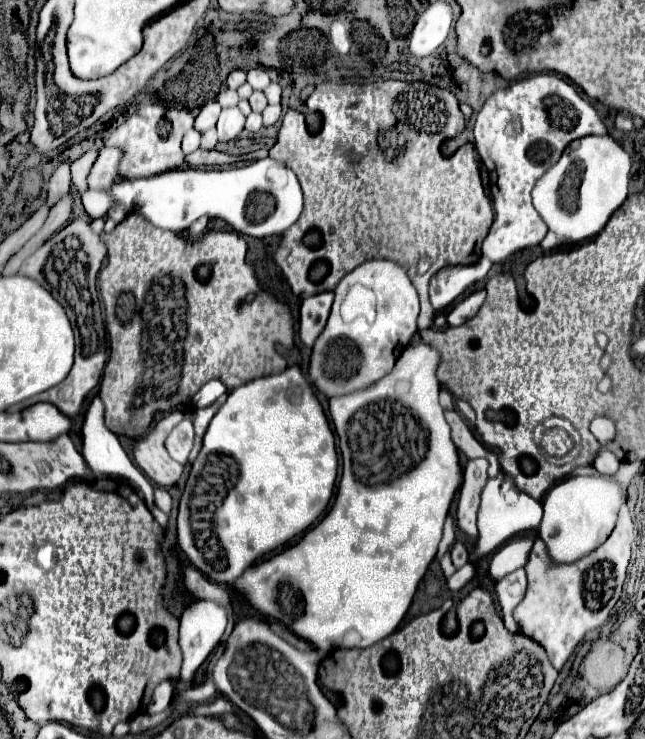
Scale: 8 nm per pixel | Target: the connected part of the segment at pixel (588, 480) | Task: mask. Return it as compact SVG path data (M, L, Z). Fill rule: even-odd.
M573 476L555 484L545 496L543 520L537 530L537 536L545 542L551 562L573 564L575 560L599 548L613 532L619 508L625 498L627 492L623 490L623 486L605 476Z

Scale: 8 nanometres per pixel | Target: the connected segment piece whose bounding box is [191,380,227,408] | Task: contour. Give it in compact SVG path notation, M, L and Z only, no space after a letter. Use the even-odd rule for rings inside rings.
M211 380L211 382L207 382L193 398L191 398L191 404L195 406L195 408L205 408L205 406L209 406L209 404L213 404L221 394L225 394L227 392L227 388L223 386L223 382L219 382L219 380Z

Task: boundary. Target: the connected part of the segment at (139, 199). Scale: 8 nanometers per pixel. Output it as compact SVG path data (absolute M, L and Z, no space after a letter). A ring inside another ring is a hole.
M263 158L251 162L241 168L229 168L229 170L173 170L165 172L153 178L139 178L139 180L123 180L115 182L109 190L87 190L83 192L83 206L85 212L91 218L105 218L111 208L117 204L123 204L125 210L131 214L143 216L147 222L155 224L163 230L183 232L189 228L191 222L195 222L201 216L207 218L221 218L229 226L233 226L237 232L251 236L251 238L265 238L273 234L283 234L295 220L299 218L303 210L303 192L299 186L299 180L291 168L287 168L281 162L275 162L273 158Z

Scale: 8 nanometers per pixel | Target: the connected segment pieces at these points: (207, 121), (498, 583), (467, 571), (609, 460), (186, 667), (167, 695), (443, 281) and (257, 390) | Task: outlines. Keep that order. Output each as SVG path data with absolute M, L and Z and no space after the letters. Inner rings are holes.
M207 102L207 104L201 108L199 116L195 118L195 128L197 128L199 132L205 132L205 130L213 128L213 126L217 124L219 112L221 112L221 106L219 106L217 102Z
M519 568L519 570L515 570L511 576L493 580L493 586L495 586L495 594L497 594L497 598L499 598L501 610L503 610L505 628L507 628L511 634L517 634L519 628L517 628L515 620L511 618L511 610L513 610L515 604L519 604L519 600L525 596L525 588L527 588L525 570Z
M467 562L463 568L459 568L459 570L447 580L447 588L449 588L449 590L459 590L459 588L463 588L475 574L477 574L475 564L469 564L469 562Z
M601 450L593 462L593 468L605 476L613 476L619 468L619 460L609 450Z
M197 600L181 614L179 646L183 652L181 680L191 684L199 666L219 644L227 626L227 612L215 602Z
M168 679L163 680L154 690L152 703L148 705L146 711L150 715L163 712L169 707L173 699L173 686Z
M481 258L477 264L471 264L471 266L447 266L447 268L439 270L431 278L431 286L429 286L433 308L435 310L445 310L473 282L483 280L487 276L489 268L491 268L491 260Z
M289 366L281 374L251 380L229 392L225 404L213 416L205 432L203 448L197 460L201 460L201 454L211 454L211 452L227 452L227 456L235 456L235 460L239 460L239 484L231 492L227 492L227 498L219 506L219 512L215 512L215 534L219 536L219 544L227 548L227 560L229 560L227 568L223 572L215 572L213 568L207 568L201 552L195 548L193 532L187 520L185 500L181 500L177 514L177 544L185 552L187 560L197 570L201 570L211 582L231 584L261 556L273 552L279 546L285 546L289 540L305 532L325 512L329 498L333 496L333 486L337 478L335 438L329 428L327 416L301 369L297 366Z

